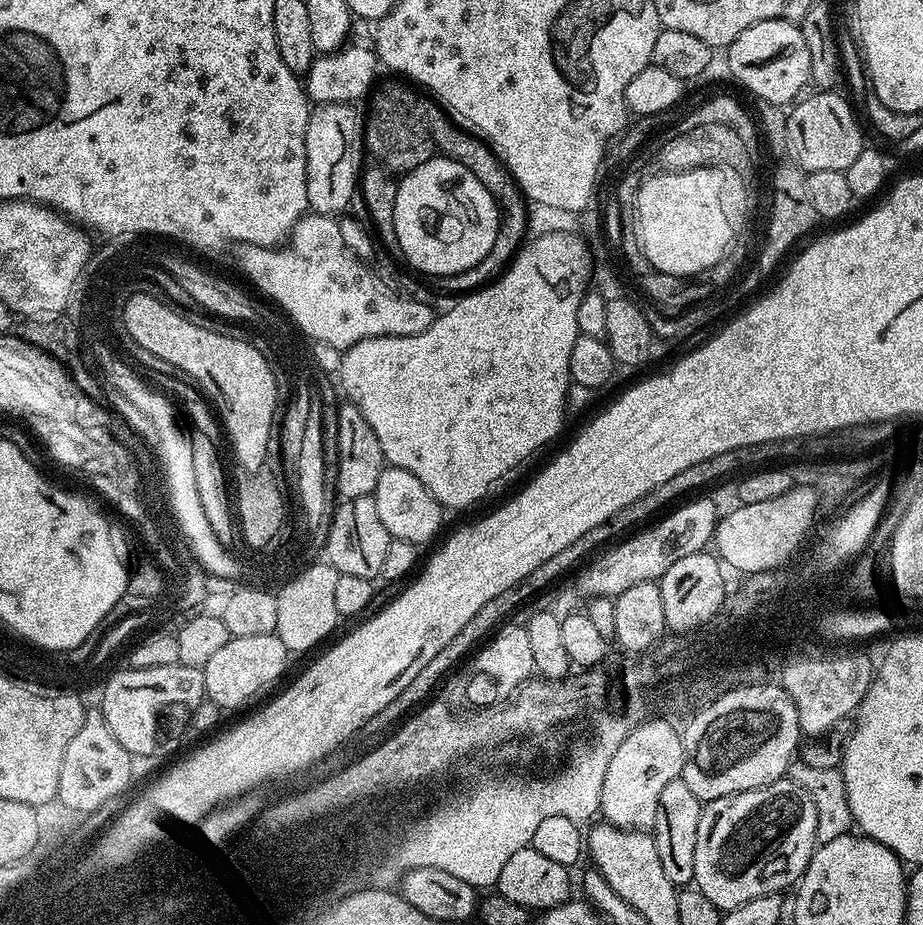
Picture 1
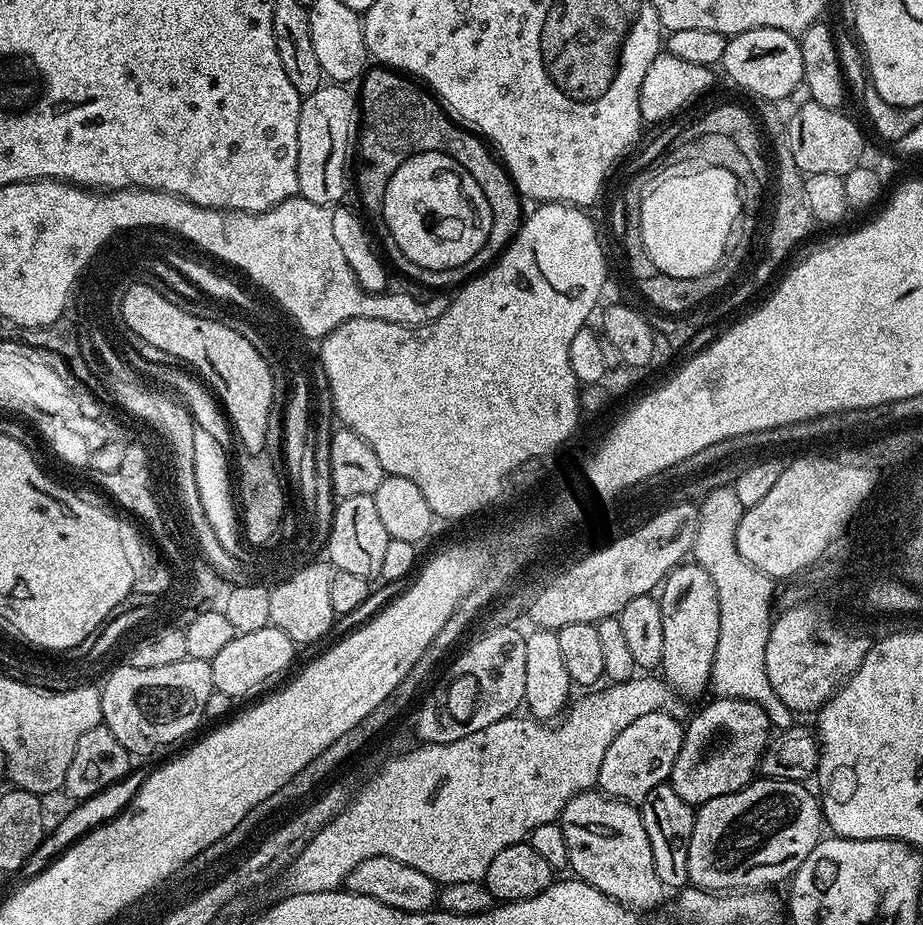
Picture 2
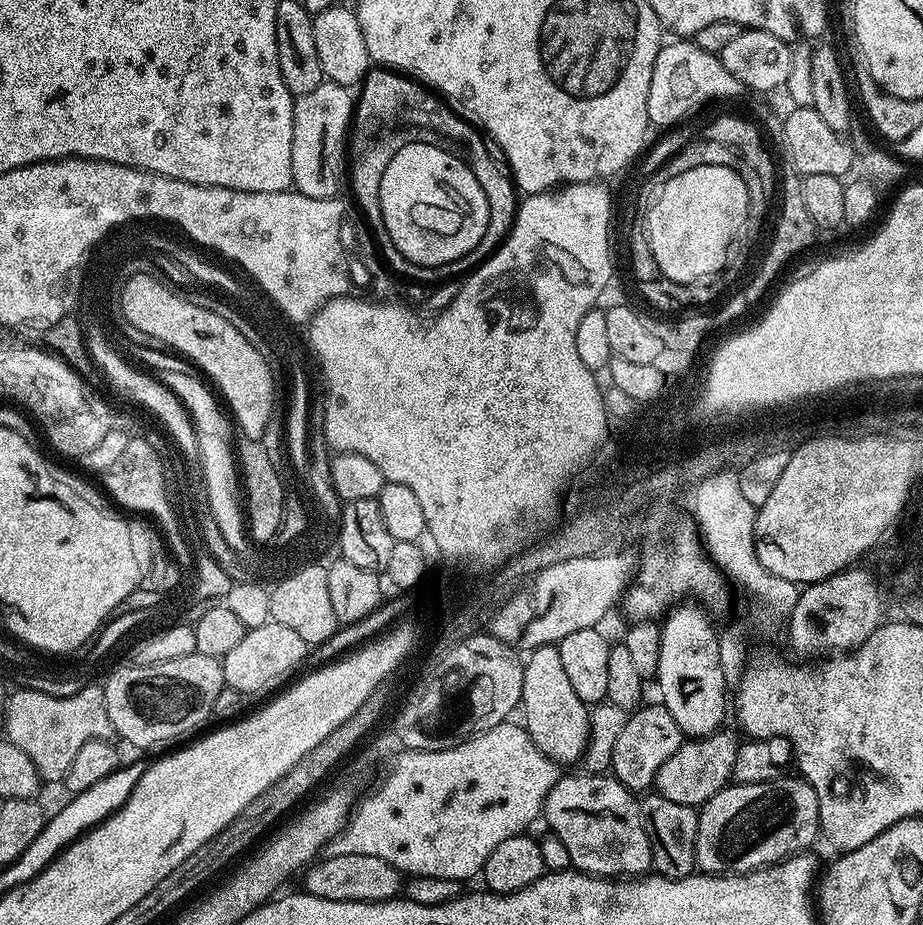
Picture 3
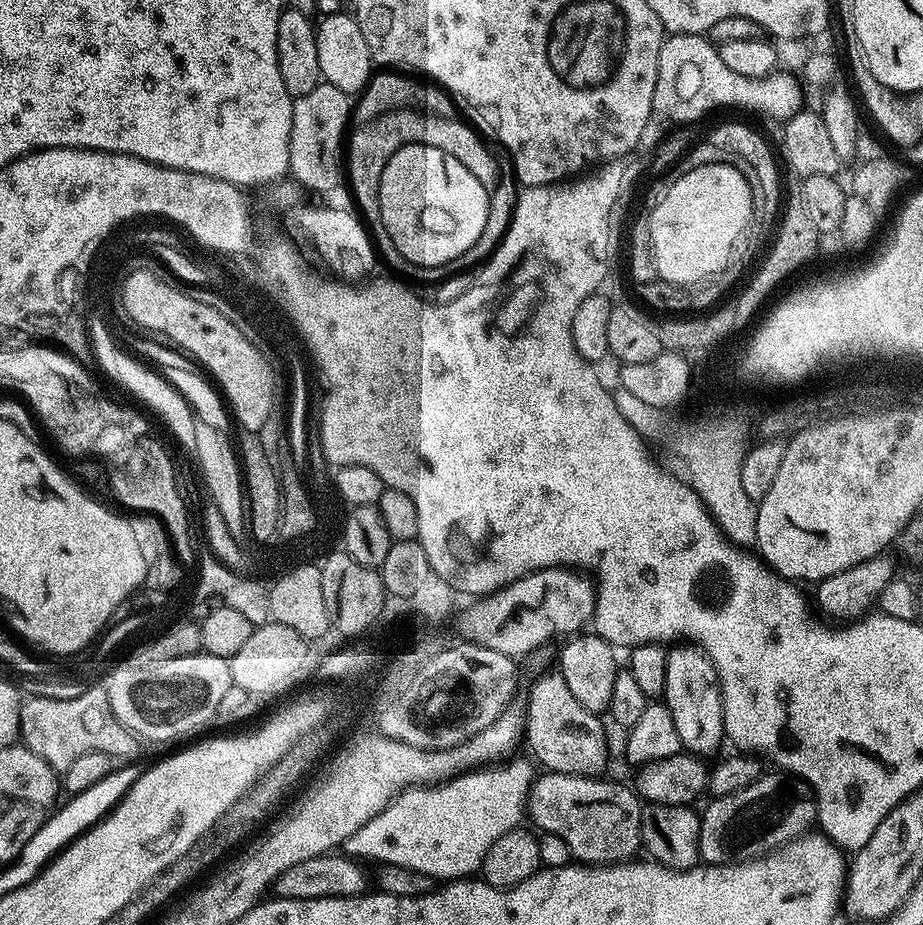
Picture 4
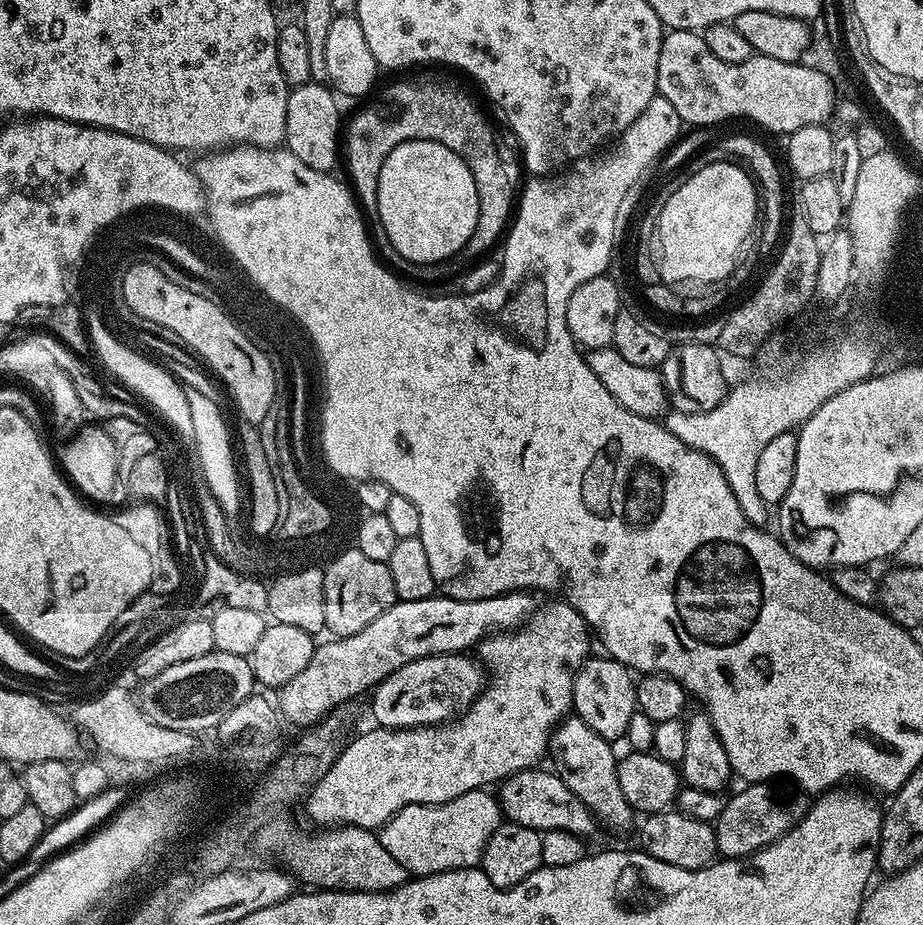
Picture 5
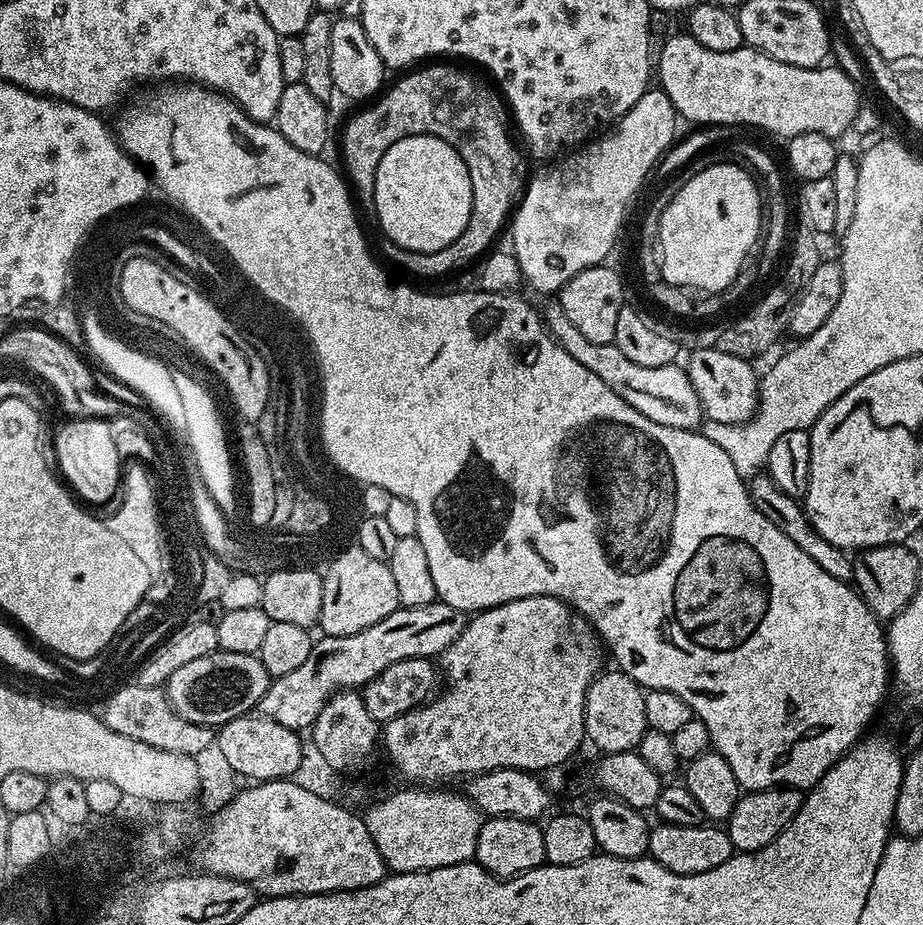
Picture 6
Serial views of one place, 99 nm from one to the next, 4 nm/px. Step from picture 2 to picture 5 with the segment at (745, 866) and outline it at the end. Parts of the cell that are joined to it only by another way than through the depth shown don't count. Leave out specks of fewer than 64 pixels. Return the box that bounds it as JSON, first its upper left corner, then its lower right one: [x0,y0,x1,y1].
[714,782,809,858]

